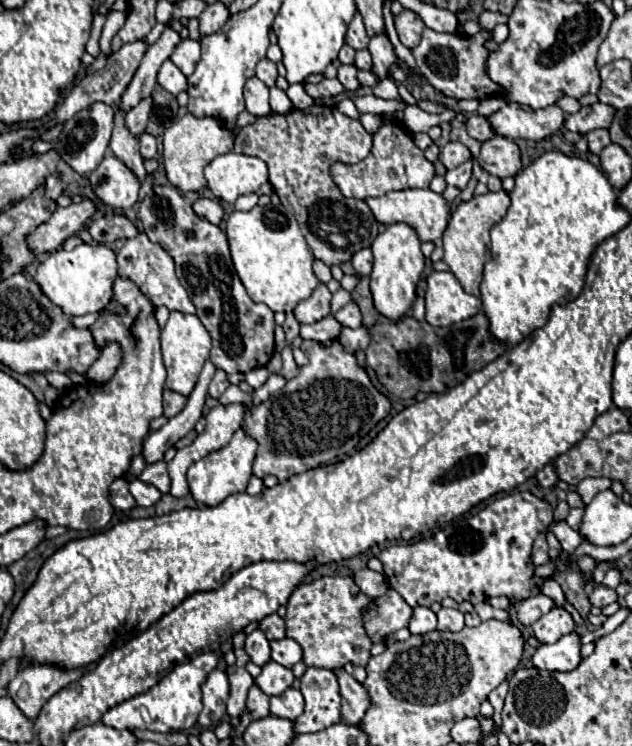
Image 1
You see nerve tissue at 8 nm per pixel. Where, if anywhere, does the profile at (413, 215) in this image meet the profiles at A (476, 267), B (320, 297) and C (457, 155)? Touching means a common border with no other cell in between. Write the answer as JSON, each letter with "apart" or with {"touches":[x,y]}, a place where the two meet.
{"A":{"touches":[446,226]},"B":"apart","C":"apart"}

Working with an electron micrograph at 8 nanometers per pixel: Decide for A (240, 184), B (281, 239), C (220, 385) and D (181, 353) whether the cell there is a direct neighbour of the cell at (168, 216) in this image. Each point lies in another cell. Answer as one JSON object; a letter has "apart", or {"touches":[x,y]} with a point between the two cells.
{"A":"apart","B":{"touches":[239,276]},"C":{"touches":[223,370]},"D":{"touches":[207,332]}}

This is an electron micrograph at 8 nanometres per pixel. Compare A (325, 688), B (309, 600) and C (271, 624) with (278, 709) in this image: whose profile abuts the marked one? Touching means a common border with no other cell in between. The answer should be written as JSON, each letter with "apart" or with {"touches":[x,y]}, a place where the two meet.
{"A":{"touches":[304,704]},"B":"apart","C":"apart"}

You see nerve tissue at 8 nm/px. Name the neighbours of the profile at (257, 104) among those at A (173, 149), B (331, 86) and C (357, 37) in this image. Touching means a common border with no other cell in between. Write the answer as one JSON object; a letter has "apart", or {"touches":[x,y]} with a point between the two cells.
{"A":{"touches":[251,113]},"B":"apart","C":"apart"}

